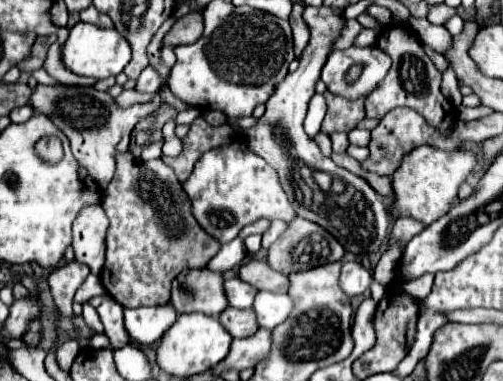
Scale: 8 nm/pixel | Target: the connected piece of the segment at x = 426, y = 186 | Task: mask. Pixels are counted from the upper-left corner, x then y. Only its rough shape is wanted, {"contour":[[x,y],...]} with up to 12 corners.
{"contour":[[466,148],[412,150],[392,212],[432,224],[478,170]]}

